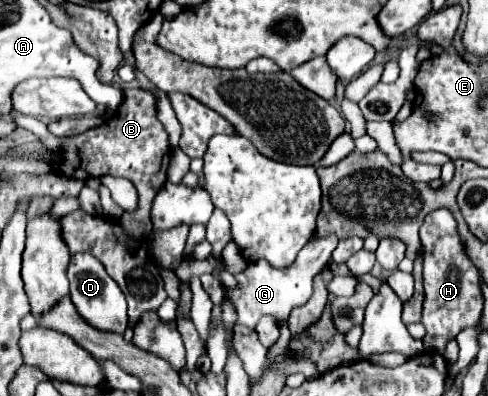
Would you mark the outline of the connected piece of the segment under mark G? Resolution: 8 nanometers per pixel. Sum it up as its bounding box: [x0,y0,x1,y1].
[230,235,338,327]

